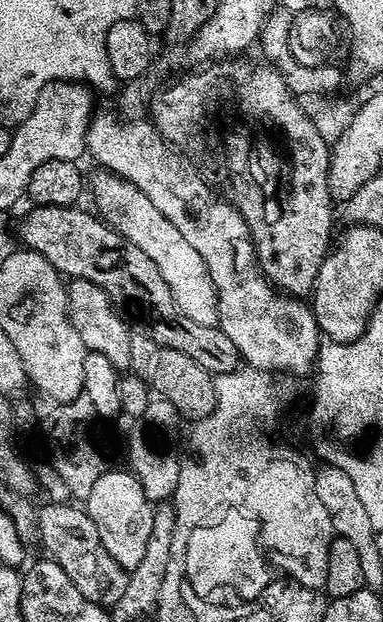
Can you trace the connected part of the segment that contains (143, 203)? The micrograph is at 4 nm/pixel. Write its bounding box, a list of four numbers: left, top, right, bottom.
[89,171,219,327]

